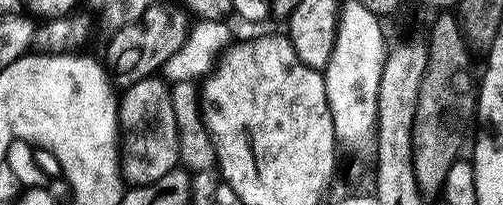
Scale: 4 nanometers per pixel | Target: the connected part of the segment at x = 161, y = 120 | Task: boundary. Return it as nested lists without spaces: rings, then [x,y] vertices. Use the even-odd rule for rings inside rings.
[[[150,74],[142,81],[131,83],[123,88],[119,96],[120,129],[120,168],[125,184],[132,187],[150,185],[158,177],[177,170],[180,163],[178,145],[178,121],[174,121],[174,101],[171,86]]]

